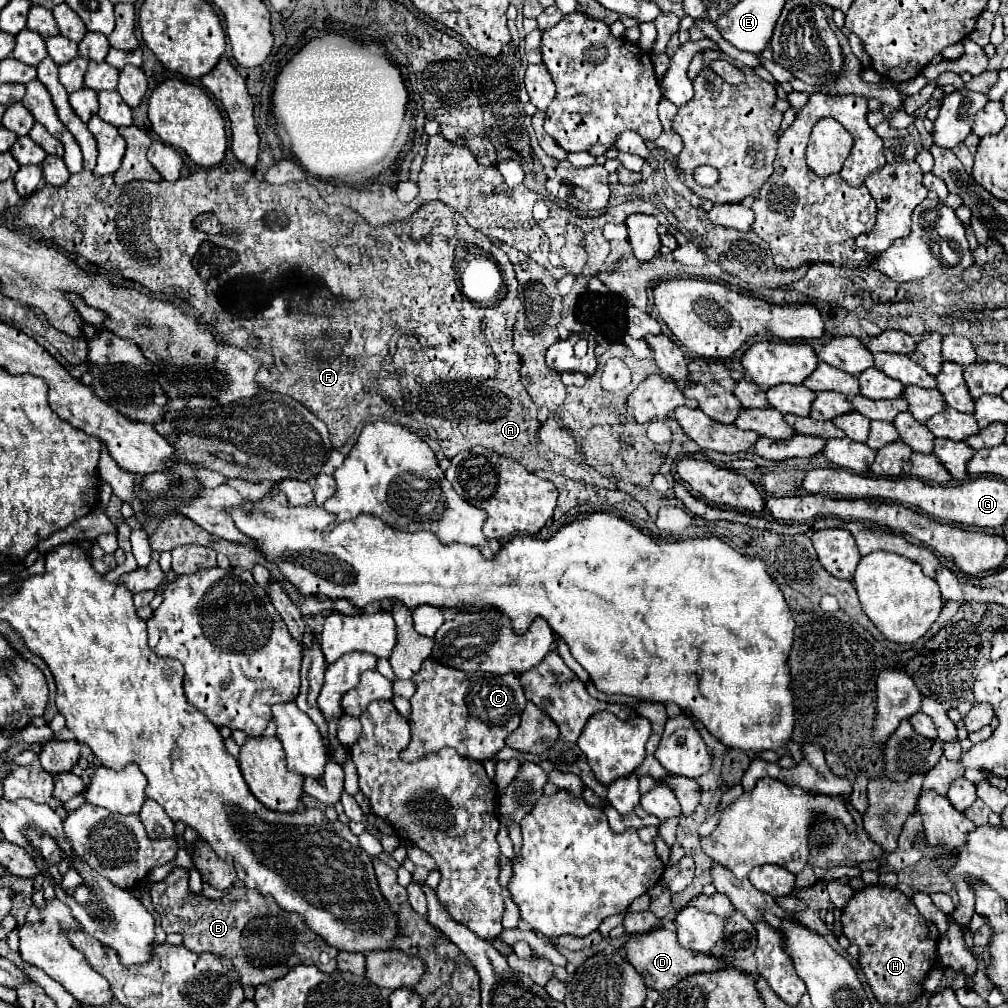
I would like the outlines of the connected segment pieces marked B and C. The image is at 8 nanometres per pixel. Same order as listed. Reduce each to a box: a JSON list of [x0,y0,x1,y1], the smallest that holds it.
[[148,869,338,985],[402,659,526,761]]

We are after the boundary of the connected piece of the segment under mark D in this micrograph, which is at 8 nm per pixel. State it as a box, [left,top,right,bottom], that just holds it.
[624,929,726,991]

